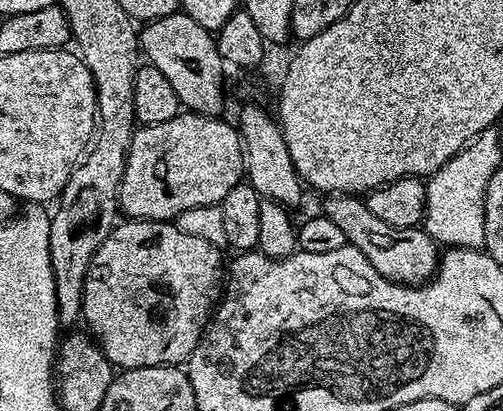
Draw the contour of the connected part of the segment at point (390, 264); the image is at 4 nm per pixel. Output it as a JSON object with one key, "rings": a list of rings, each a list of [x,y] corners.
{"rings":[[[328,194],[323,197],[323,215],[330,218],[346,234],[351,247],[362,250],[362,254],[386,278],[395,284],[419,286],[428,283],[440,267],[441,249],[429,232],[419,228],[395,228],[386,226],[382,218],[370,214],[367,203],[356,194]]]}

